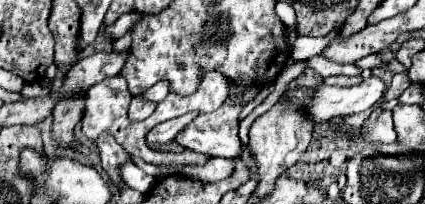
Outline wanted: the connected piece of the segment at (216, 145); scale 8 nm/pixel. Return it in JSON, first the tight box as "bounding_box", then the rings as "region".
{"bounding_box":[176,96,253,158],"region":[[[232,96],[222,104],[222,108],[198,116],[190,122],[178,136],[176,142],[188,150],[204,152],[210,156],[238,158],[242,154],[242,142],[238,138],[238,114],[253,100],[236,100]]]}

